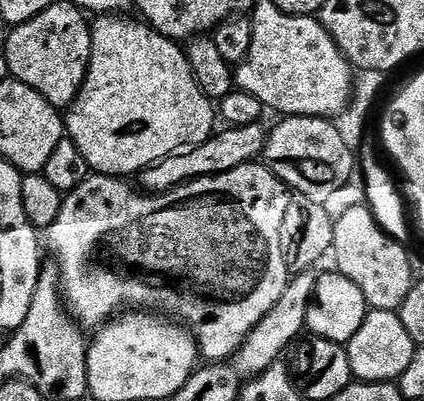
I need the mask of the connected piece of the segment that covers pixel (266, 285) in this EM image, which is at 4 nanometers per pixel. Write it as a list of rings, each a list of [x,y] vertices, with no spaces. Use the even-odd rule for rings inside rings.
[[[262,163],[241,165],[227,173],[218,173],[215,177],[197,177],[195,181],[188,181],[185,185],[177,185],[169,193],[146,195],[143,199],[141,192],[133,193],[126,189],[122,193],[123,178],[107,177],[105,175],[90,175],[80,187],[65,194],[62,199],[56,219],[44,231],[44,249],[54,256],[53,264],[58,271],[60,282],[60,296],[71,317],[83,330],[94,331],[106,324],[115,315],[123,311],[153,311],[155,314],[165,314],[169,320],[189,329],[190,334],[198,343],[198,352],[207,362],[221,363],[229,361],[230,356],[242,346],[244,339],[276,307],[280,295],[284,295],[286,282],[292,274],[286,268],[286,260],[282,257],[282,228],[284,215],[288,211],[292,200],[291,190],[280,180],[272,170]],[[122,197],[127,201],[126,210],[122,213]]]

